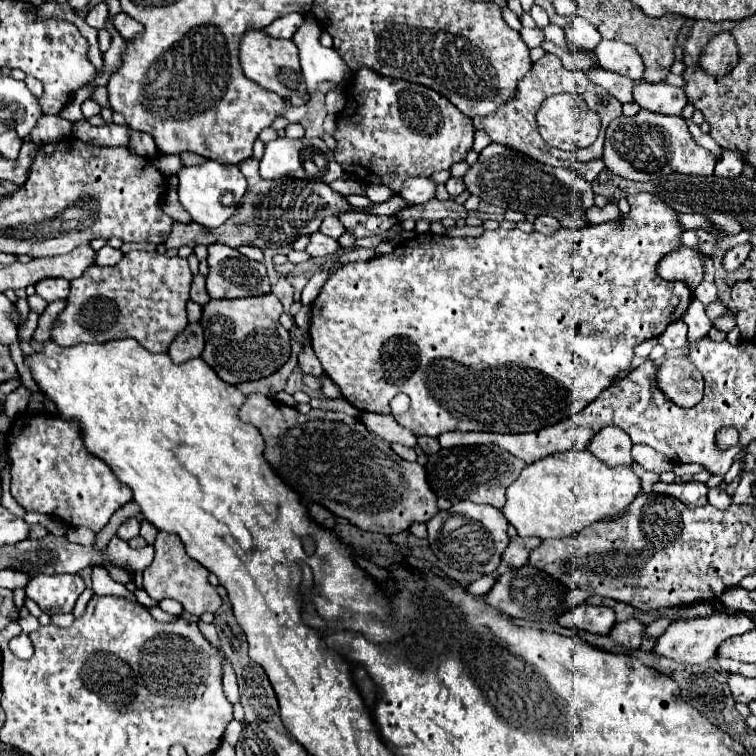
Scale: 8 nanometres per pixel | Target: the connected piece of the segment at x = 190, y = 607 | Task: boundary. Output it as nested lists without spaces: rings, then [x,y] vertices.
[[[159,531],[153,547],[155,547],[155,559],[147,567],[147,571],[143,571],[143,589],[149,593],[151,599],[161,601],[165,597],[171,597],[171,599],[179,601],[183,605],[183,609],[191,615],[201,615],[205,611],[215,613],[221,607],[221,597],[207,579],[209,571],[185,553],[185,547],[175,533]]]

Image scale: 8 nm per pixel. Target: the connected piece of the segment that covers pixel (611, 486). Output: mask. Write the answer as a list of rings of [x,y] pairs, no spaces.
[[[563,451],[559,455],[547,455],[523,469],[519,479],[509,485],[507,489],[507,503],[503,507],[503,513],[511,525],[515,525],[517,533],[521,537],[569,537],[581,531],[583,527],[589,527],[597,521],[615,517],[627,509],[627,505],[639,495],[641,481],[633,473],[631,467],[619,465],[619,467],[607,467],[603,461],[599,461],[591,451]]]

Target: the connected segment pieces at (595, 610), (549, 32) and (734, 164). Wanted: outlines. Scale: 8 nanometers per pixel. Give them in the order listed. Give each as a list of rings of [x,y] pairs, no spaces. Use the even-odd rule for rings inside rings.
[[[579,605],[557,619],[561,627],[583,629],[595,635],[607,635],[615,625],[615,611],[611,607],[595,607],[595,605]]]
[[[549,25],[549,27],[543,29],[543,33],[545,33],[545,39],[547,39],[547,41],[553,41],[555,45],[559,45],[559,47],[563,47],[563,49],[569,49],[569,47],[567,47],[565,33],[563,33],[561,27],[557,27],[557,25]]]
[[[723,149],[723,159],[715,165],[715,175],[717,177],[737,177],[743,171],[745,163],[737,151],[727,151]]]

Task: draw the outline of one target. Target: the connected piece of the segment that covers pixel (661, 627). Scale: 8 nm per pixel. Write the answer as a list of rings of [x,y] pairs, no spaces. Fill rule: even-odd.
[[[665,617],[651,621],[651,623],[645,627],[643,639],[653,639],[653,637],[657,637],[659,633],[663,633],[663,631],[667,629],[667,625],[669,625],[669,619],[665,619]]]

